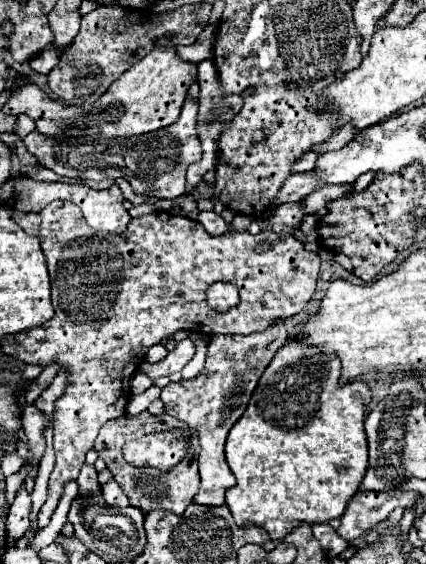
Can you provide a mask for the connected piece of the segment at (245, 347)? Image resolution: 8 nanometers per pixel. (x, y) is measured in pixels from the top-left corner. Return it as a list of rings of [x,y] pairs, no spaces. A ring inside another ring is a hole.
[[[284,320],[274,322],[270,328],[264,332],[256,332],[250,336],[238,336],[238,334],[220,334],[212,336],[208,344],[208,354],[206,354],[206,366],[204,370],[198,372],[198,376],[190,380],[180,380],[180,382],[170,382],[166,388],[162,388],[162,402],[164,410],[186,422],[190,428],[198,432],[200,438],[200,490],[194,496],[196,504],[204,506],[222,506],[226,504],[224,494],[236,484],[236,478],[226,462],[224,456],[224,442],[230,432],[230,428],[240,420],[244,414],[248,400],[274,358],[276,350],[288,342],[288,328]]]

